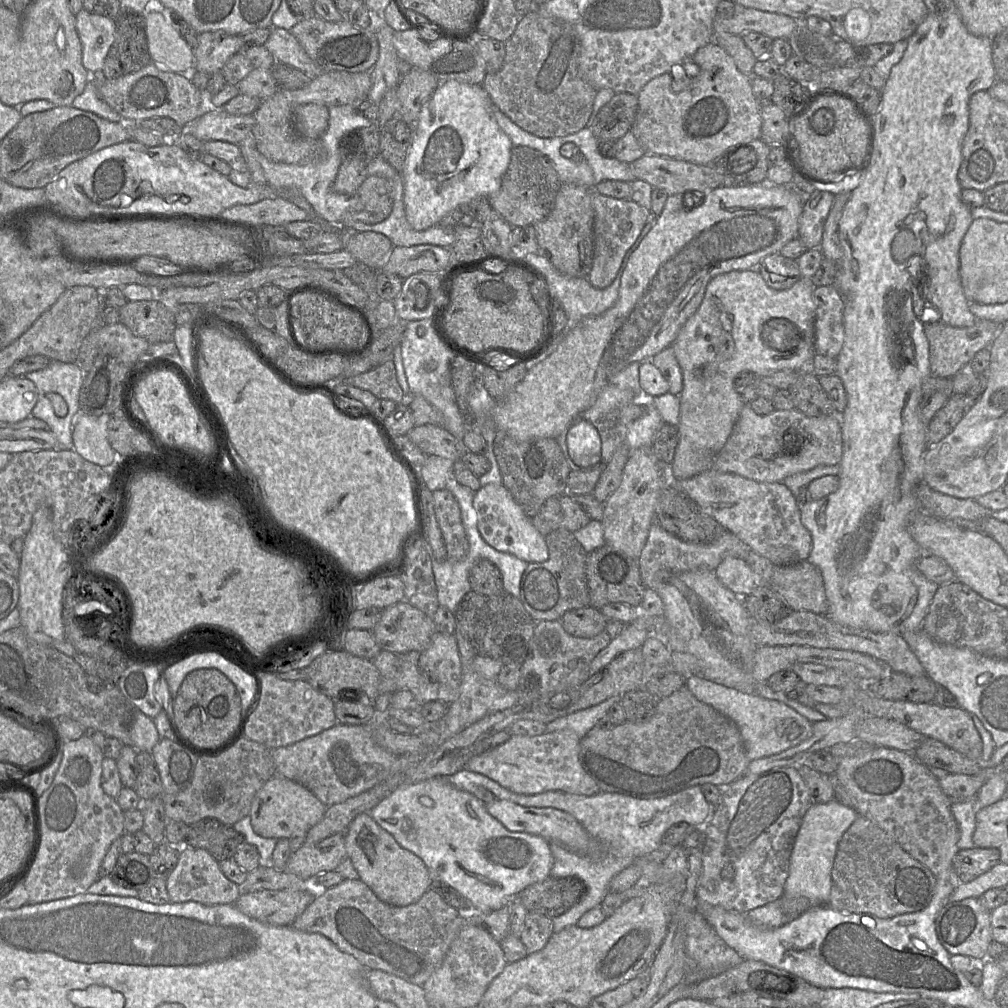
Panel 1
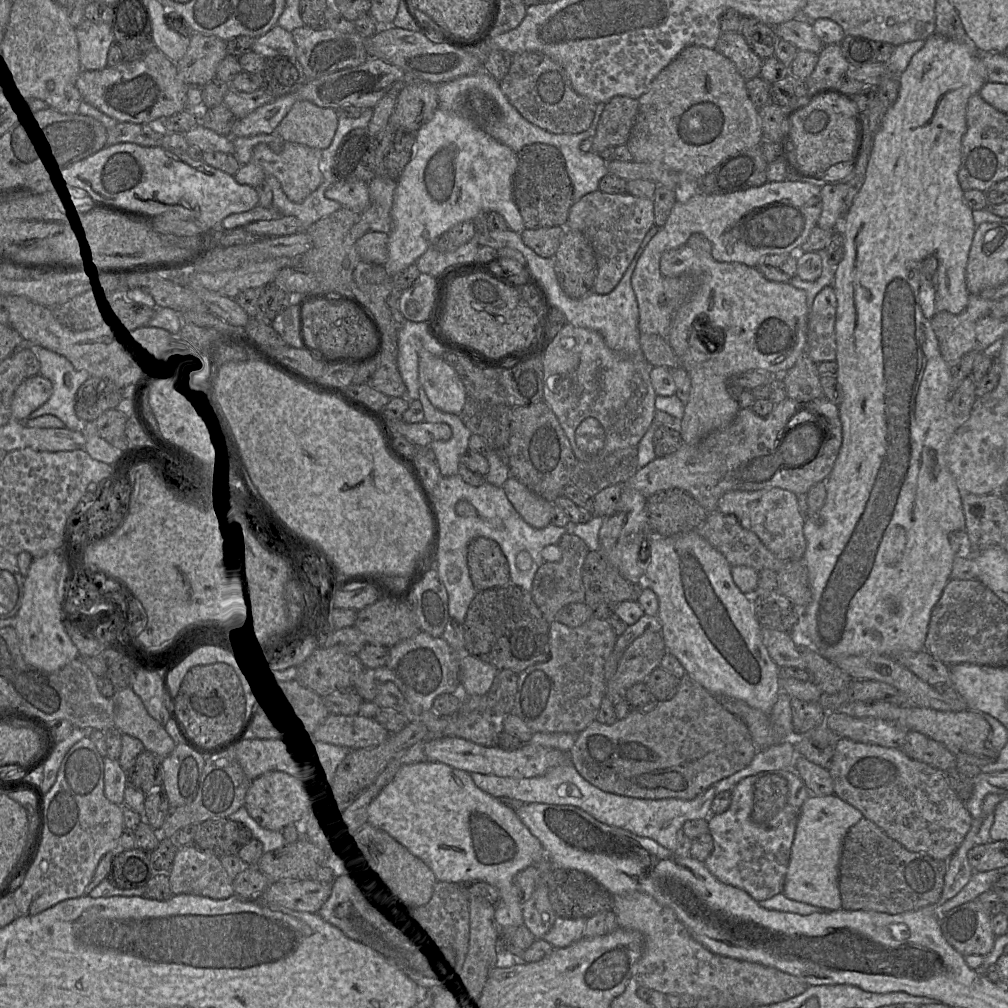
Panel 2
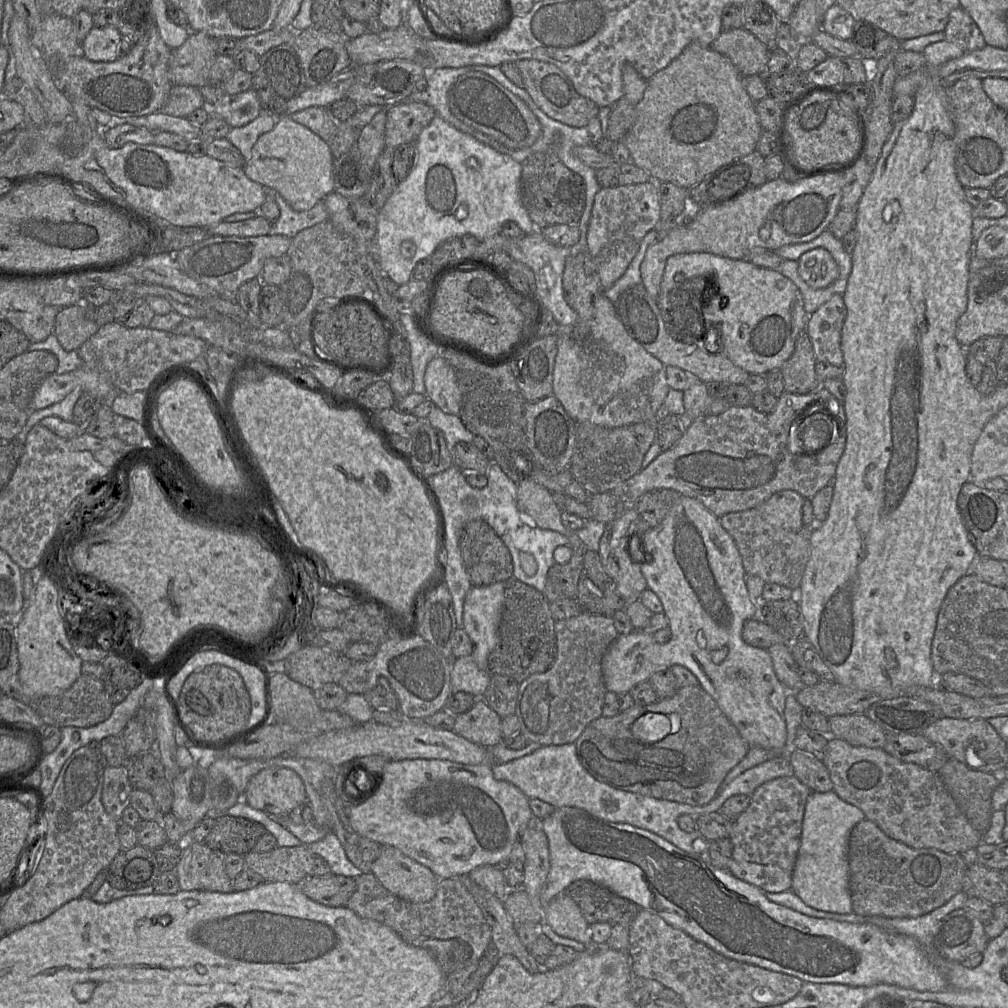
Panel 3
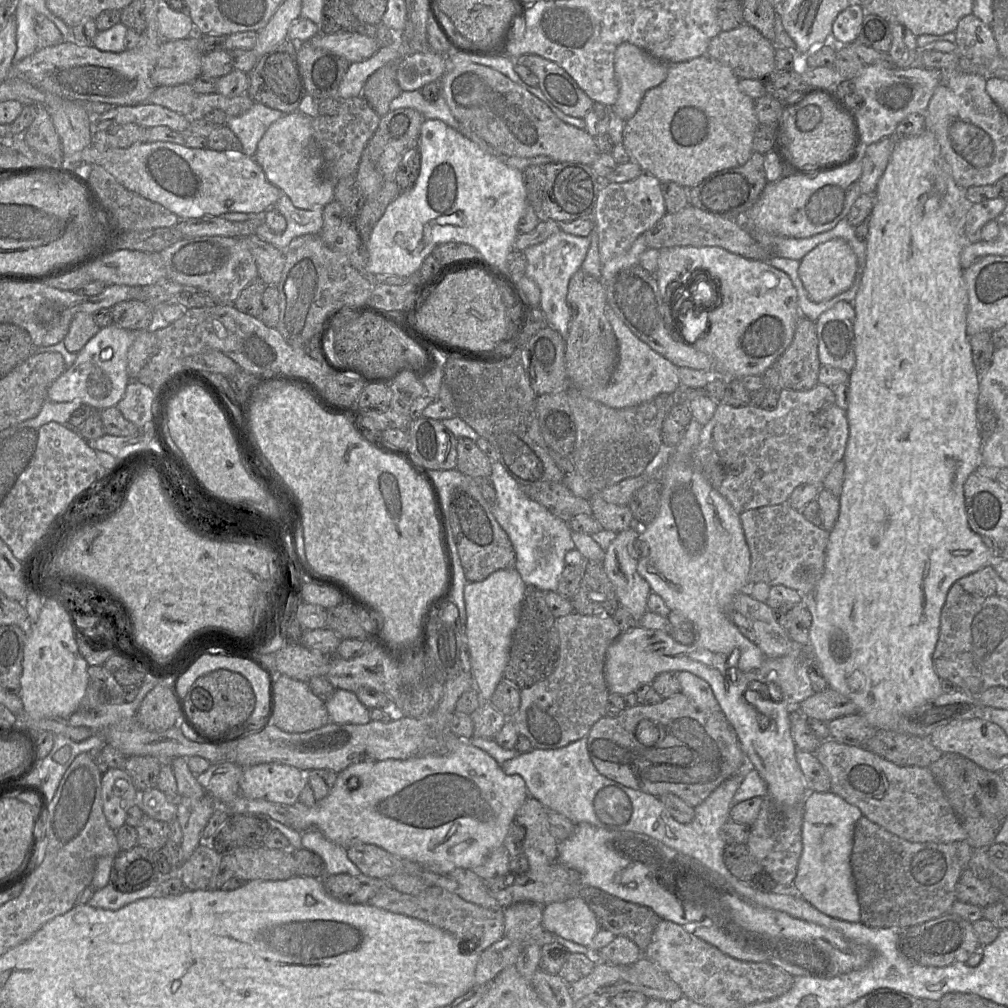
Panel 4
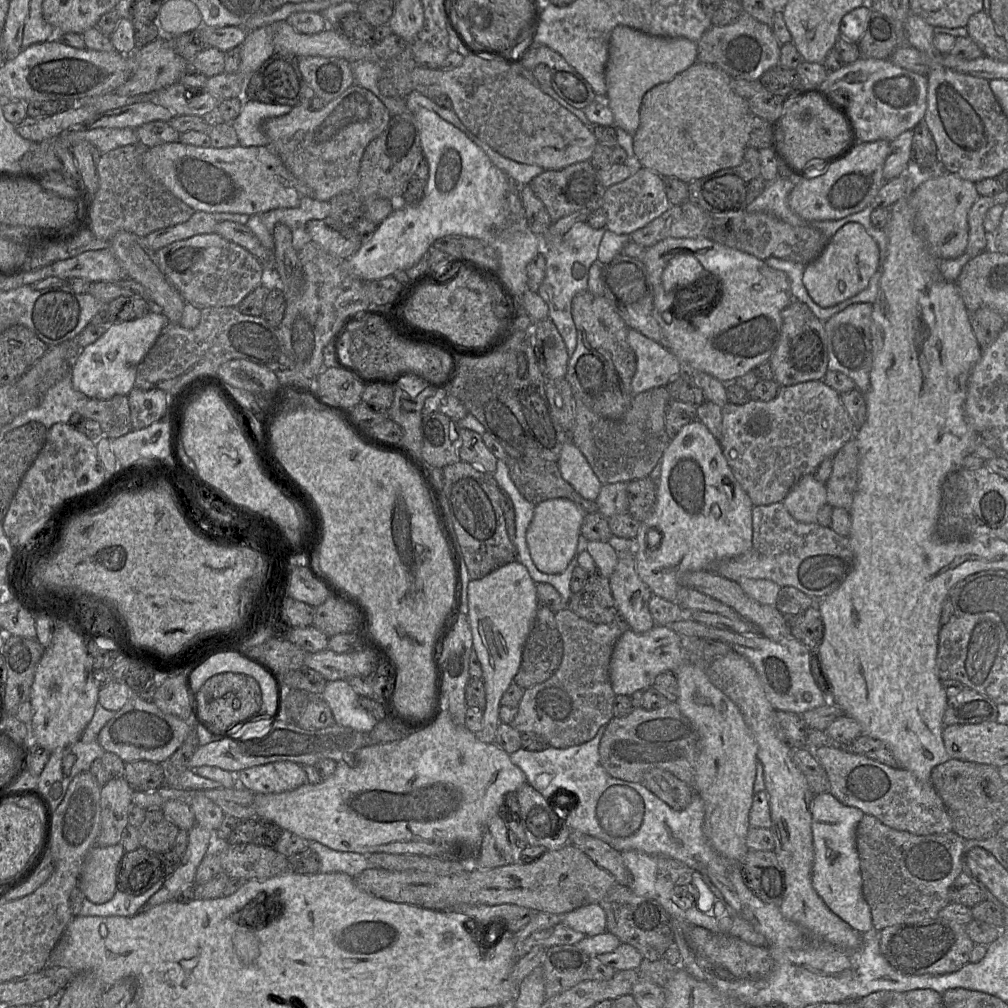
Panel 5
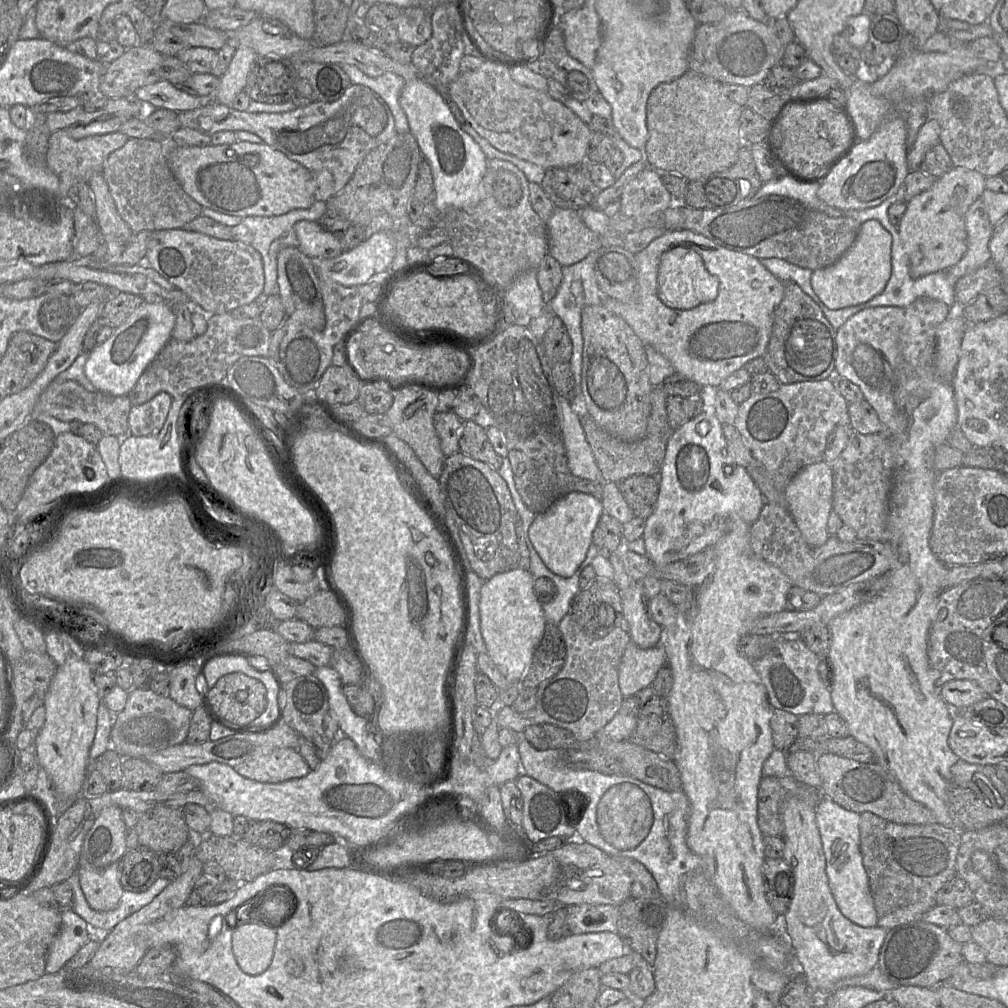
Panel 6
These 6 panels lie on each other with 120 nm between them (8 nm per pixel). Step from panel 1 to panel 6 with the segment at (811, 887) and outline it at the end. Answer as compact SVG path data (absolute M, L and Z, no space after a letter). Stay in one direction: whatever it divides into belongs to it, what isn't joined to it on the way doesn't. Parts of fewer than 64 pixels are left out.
M823 797L816 806L816 822L826 862L829 887L840 912L861 927L877 926L877 914L860 850L860 814Z

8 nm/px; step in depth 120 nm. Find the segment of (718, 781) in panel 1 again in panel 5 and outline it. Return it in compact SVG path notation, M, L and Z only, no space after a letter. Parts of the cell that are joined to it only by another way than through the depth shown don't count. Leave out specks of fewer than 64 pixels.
M676 702L654 710L639 707L626 716L613 717L599 744L600 763L614 778L642 784L649 769L659 768L672 773L693 790L698 750L698 731Z

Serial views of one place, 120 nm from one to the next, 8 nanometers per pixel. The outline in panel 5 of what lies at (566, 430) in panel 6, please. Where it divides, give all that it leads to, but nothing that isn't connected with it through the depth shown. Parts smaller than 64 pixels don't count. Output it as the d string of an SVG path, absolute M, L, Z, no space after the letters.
M568 438L558 460L562 478L584 499L596 501L601 482L579 448Z

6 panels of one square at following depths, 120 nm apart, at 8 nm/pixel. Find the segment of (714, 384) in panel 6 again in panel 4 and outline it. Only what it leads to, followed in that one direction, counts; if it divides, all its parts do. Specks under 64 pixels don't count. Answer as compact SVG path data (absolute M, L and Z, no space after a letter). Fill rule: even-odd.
M675 246L675 247L662 248L660 249L660 254L658 258L658 267L654 275L657 280L657 284L658 284L658 288L659 288L662 301L671 313L673 322L668 323L668 329L670 331L670 334L676 339L680 339L684 342L690 343L697 350L710 356L712 360L714 361L716 370L718 370L722 374L722 375L714 375L714 376L721 376L723 378L728 378L728 379L740 379L747 375L762 375L763 372L765 372L765 370L767 370L769 367L774 366L777 359L783 354L783 352L791 344L793 337L794 337L796 323L798 319L800 318L800 316L802 316L798 308L797 291L794 285L792 284L790 277L784 271L773 267L772 265L768 263L767 260L748 259L738 254L732 253L721 247ZM699 271L706 273L705 277L707 278L707 283L709 284L709 289L710 289L709 299L701 304L702 306L700 309L692 309L688 303L688 300L691 299L691 296L689 295L693 293L694 295L697 295L697 300L700 300L702 299L702 297L699 295L701 291L703 291L704 293L705 292L708 293L708 290L706 290L706 284L704 284L706 283L706 279L704 278L704 276L700 276L700 275L703 275L704 273L700 273ZM676 282L682 285L681 292L672 292L673 285ZM693 312L698 312L700 314L708 315L707 330L695 341L689 341L688 338L686 338L685 335L683 335L682 329L684 329L685 332L688 332L687 324L689 323L689 319L690 319L689 313L693 313Z

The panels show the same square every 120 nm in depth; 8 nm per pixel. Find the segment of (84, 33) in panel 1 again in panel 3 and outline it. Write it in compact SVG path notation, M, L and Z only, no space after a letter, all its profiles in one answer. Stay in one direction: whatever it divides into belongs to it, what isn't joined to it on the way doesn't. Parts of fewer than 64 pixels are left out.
M94 26L81 43L80 53L90 61L113 62L119 58L121 39L115 26Z

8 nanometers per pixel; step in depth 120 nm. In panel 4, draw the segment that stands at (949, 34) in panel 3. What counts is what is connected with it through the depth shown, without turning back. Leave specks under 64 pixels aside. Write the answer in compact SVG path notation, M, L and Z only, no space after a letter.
M968 14L962 17L954 31L957 46L957 52L962 59L971 59L973 63L983 63L984 60L990 60L999 56L998 45L991 26L985 24L974 14Z

